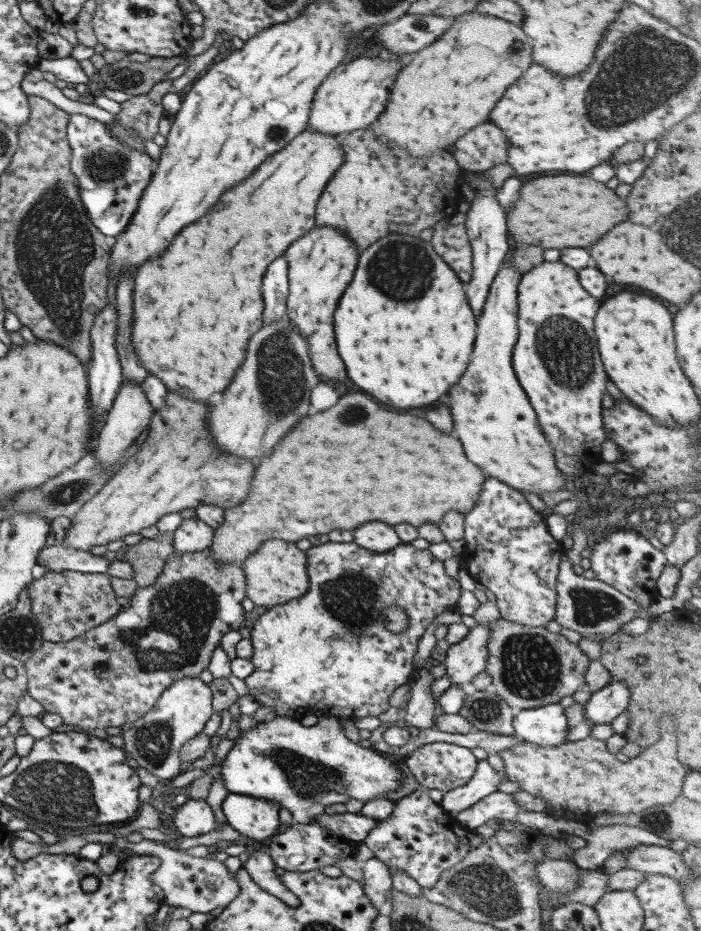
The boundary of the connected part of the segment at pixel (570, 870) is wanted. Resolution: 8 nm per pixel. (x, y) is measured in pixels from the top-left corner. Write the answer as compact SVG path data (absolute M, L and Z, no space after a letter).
M540 859L535 869L543 888L554 891L557 895L567 895L577 887L579 881L577 861Z

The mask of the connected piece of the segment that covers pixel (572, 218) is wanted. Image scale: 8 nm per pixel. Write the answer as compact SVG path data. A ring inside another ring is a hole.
M542 176L524 182L520 198L508 210L508 234L516 242L544 248L584 248L628 218L624 200L614 190L584 176Z

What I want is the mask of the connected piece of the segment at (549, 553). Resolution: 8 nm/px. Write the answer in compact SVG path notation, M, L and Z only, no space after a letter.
M488 477L488 480L484 482L484 488L482 494L480 494L480 500L476 502L476 506L472 508L464 520L464 540L465 546L463 548L463 553L460 555L460 560L467 564L468 574L475 580L475 582L480 582L488 590L490 590L496 596L497 608L500 611L500 616L504 620L509 620L510 622L516 622L518 624L523 624L524 626L536 626L544 627L553 620L555 617L555 609L558 600L557 596L557 576L559 573L560 559L562 554L564 554L564 548L561 546L560 542L556 541L551 535L547 528L546 517L536 511L526 500L521 492L516 489L512 489L510 486L496 480L496 478Z

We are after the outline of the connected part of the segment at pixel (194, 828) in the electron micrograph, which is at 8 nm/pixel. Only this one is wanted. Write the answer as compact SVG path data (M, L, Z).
M206 799L186 801L173 818L173 828L184 837L200 836L217 828L214 810Z

